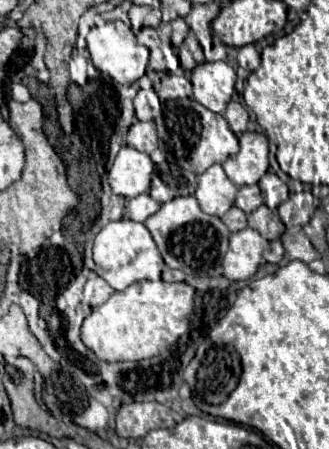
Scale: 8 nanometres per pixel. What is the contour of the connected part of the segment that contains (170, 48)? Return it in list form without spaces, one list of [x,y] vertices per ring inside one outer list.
[[[162,23],[158,28],[146,27],[137,35],[140,44],[150,51],[149,66],[154,71],[176,73],[180,67],[178,47],[172,45],[172,25]]]

